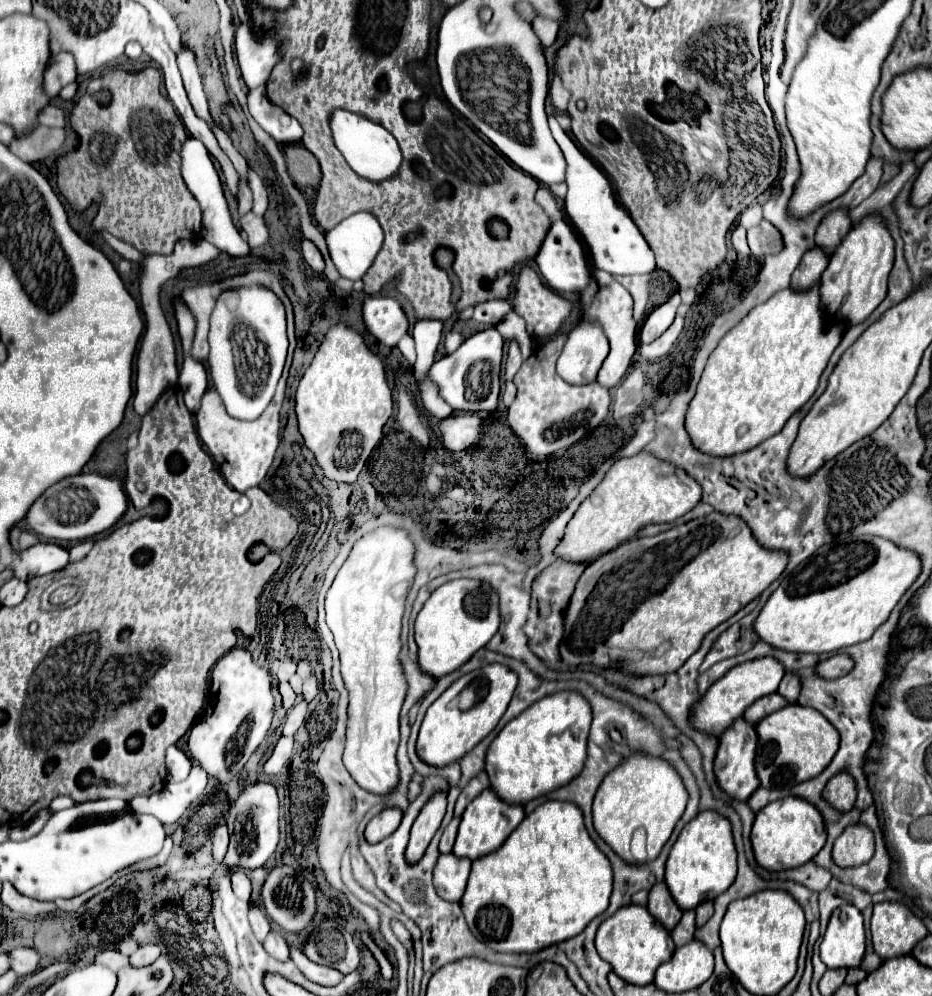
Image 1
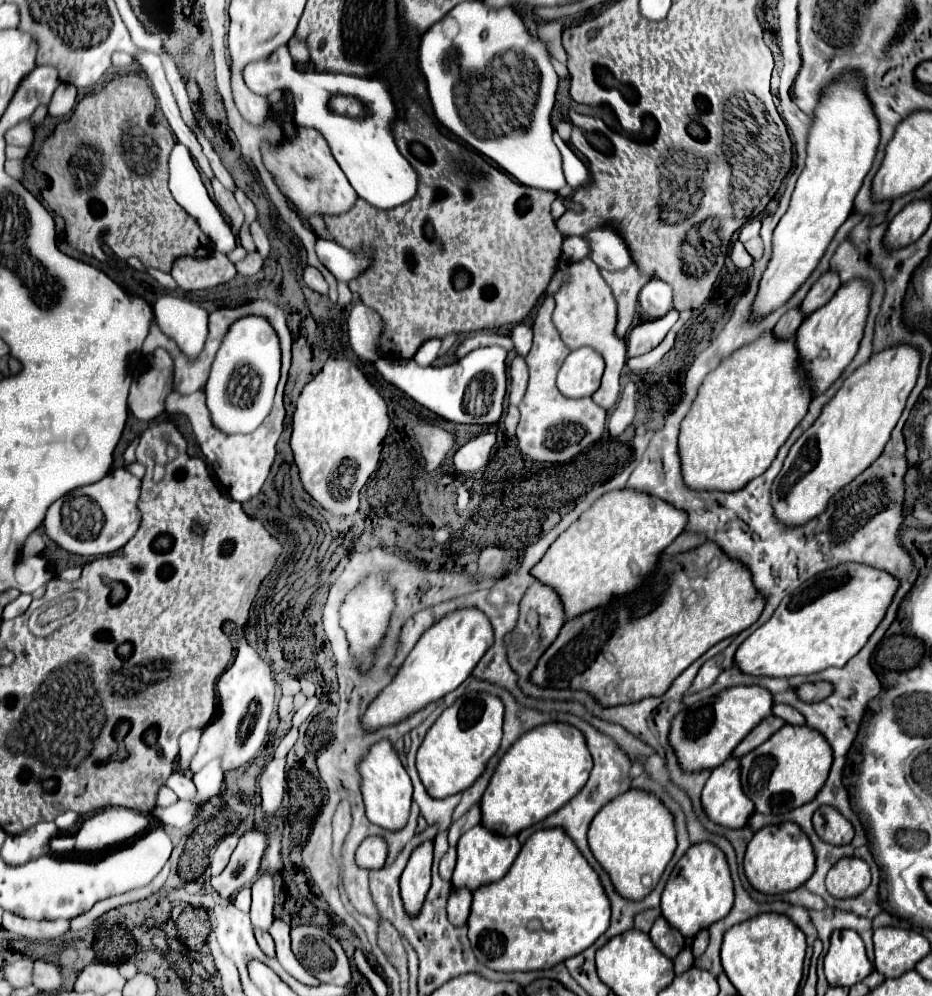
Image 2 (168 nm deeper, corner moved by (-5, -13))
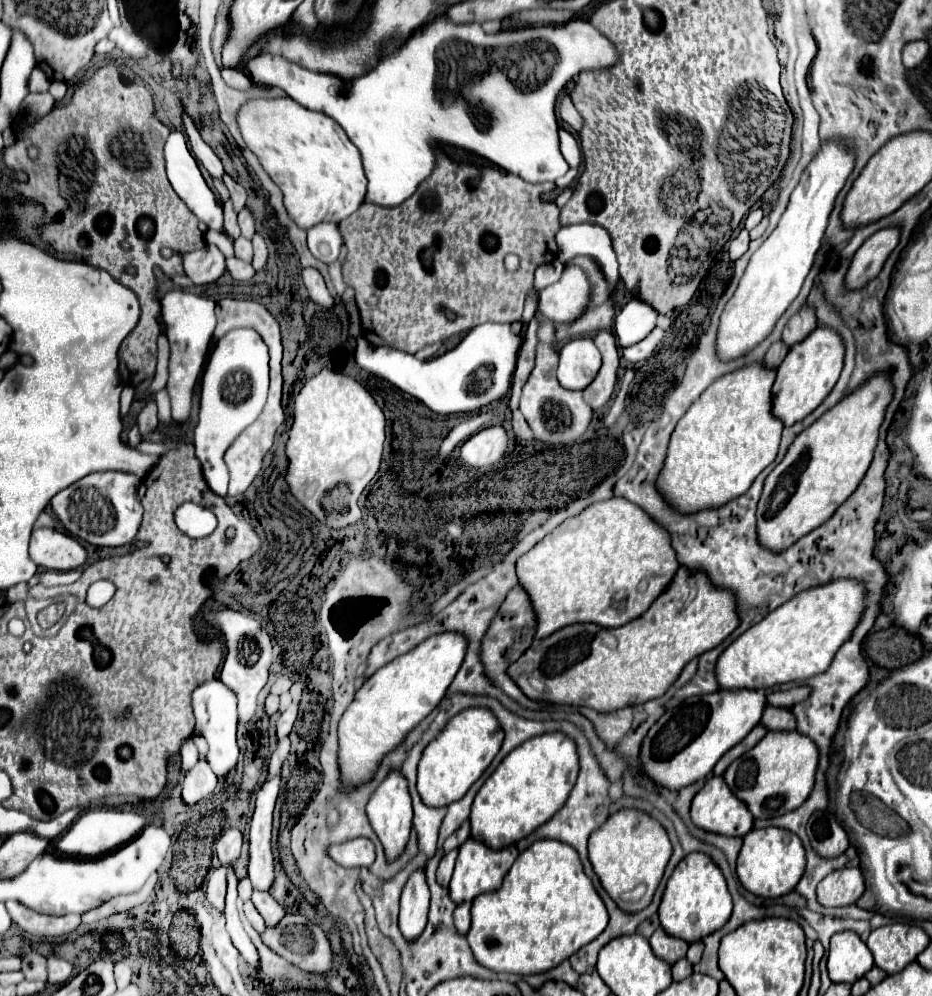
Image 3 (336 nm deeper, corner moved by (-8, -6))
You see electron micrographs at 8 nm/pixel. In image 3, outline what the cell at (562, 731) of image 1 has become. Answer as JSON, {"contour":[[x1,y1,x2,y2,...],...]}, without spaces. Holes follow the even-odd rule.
{"contour":[[541,734,517,746,497,766,475,796,469,824,469,838,483,842,491,850,501,850,529,836,547,822,567,800,579,772,575,742,565,734]]}

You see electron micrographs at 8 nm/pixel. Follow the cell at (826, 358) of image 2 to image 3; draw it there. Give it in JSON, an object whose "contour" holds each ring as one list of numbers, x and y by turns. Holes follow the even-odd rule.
{"contour":[[815,328,803,342,793,346,777,368,771,388,771,410,783,422,793,426,811,414,835,386,843,368,843,342,835,330]]}

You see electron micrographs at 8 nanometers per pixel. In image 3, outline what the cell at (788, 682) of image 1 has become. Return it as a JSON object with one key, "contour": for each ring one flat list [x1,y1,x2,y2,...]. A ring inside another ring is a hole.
{"contour":[[767,706,763,712,763,718,759,720,769,732,781,732,781,730,795,730,795,718,789,708,773,708]]}

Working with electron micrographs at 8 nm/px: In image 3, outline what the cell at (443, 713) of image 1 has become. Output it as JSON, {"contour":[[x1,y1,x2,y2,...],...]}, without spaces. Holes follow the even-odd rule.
{"contour":[[467,708,451,718,445,730,429,742,417,768,417,790,425,806,441,808,463,798,491,764,503,742,503,730,497,718,485,708]]}

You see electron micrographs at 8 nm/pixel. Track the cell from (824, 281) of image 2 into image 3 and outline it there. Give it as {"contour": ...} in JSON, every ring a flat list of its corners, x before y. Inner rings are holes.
{"contour":[[803,306,785,326,783,330,783,342,791,348,797,342,801,342,801,338,807,338,811,334,811,330,815,330,815,312,807,306]]}

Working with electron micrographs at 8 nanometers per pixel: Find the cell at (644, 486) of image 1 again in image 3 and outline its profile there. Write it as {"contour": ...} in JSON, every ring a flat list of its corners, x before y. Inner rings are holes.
{"contour":[[611,498,591,504,581,514,567,518,541,542,537,542,517,562,519,586,527,590,531,604,535,606,537,630,535,638,547,638,555,630,575,622,595,622,597,626,619,628,643,614,651,602,673,580,679,562,665,528,651,520,639,506,625,502,625,498]]}

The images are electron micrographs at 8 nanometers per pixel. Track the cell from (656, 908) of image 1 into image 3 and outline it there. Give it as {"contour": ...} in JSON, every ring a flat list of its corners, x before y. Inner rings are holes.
{"contour":[[661,928,653,932,653,936,649,938,649,944,653,948,653,954,667,964,675,964,679,958,683,958,687,954,687,948,689,948,687,942,683,942,679,938,671,938]]}

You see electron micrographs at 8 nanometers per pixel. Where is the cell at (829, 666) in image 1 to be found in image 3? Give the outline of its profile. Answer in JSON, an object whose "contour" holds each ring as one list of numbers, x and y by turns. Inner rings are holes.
{"contour":[[797,686,791,690,777,690,777,692,767,692,767,706,793,706,809,696,807,686]]}

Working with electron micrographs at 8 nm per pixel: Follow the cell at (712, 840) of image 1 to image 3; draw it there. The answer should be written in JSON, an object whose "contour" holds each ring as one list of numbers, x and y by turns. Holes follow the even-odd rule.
{"contour":[[693,852,685,856,677,864,675,872,671,874,657,914,659,914,661,928,669,936,681,938,693,944,701,940,705,934,709,932,713,934,717,928,723,928,731,916,731,908,733,908,733,902,727,892,727,882,721,870,715,866,715,862,707,854]]}

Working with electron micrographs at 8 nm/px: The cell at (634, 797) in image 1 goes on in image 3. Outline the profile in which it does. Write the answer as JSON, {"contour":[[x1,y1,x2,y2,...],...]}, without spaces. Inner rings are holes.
{"contour":[[621,810,613,814,595,834,589,838,589,860,593,866,593,872,599,876,601,886,607,890,607,894,613,898,613,902,627,910,627,912,639,912,651,904,651,898,663,878,665,866,671,858,671,842,667,838,667,832,659,822,655,822,645,812,637,810],[645,884,647,890,641,896,639,902,623,902,621,894,633,890,635,886]]}

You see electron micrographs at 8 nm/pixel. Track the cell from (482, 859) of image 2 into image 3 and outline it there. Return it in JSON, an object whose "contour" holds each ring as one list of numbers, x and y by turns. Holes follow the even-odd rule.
{"contour":[[467,840,461,848,459,848,459,856,457,856,457,864,455,864,455,872,453,878,447,886,449,898,459,904,459,902,473,902,479,894,483,892,493,892,501,886,505,874,509,872,509,868,513,866,513,862,517,860,517,848,515,846,507,846,503,850,489,850,487,846,483,846,477,840]]}

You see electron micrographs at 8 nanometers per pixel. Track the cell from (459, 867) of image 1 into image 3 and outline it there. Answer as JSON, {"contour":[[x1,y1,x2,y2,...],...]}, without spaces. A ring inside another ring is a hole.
{"contour":[[463,902,455,908,453,912,453,918,455,918,455,928,459,934,467,934,469,932,469,924,471,924,471,902]]}

